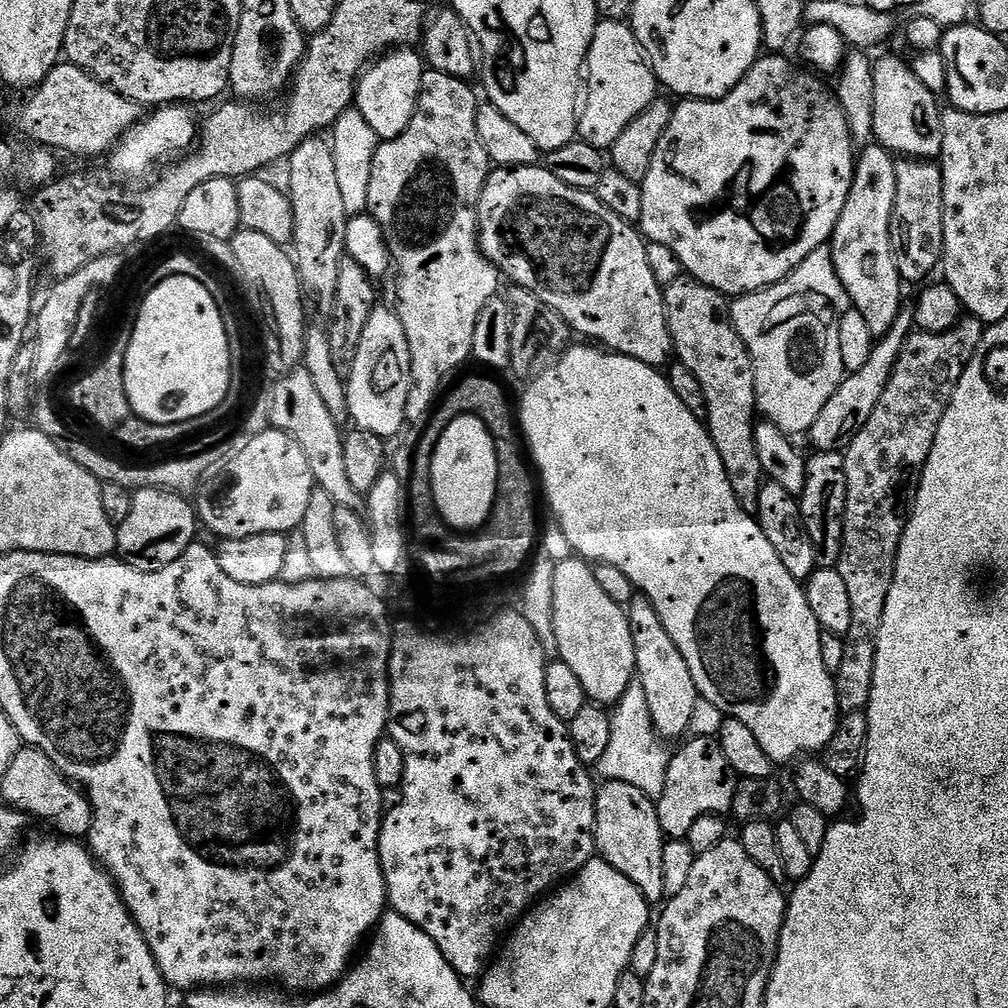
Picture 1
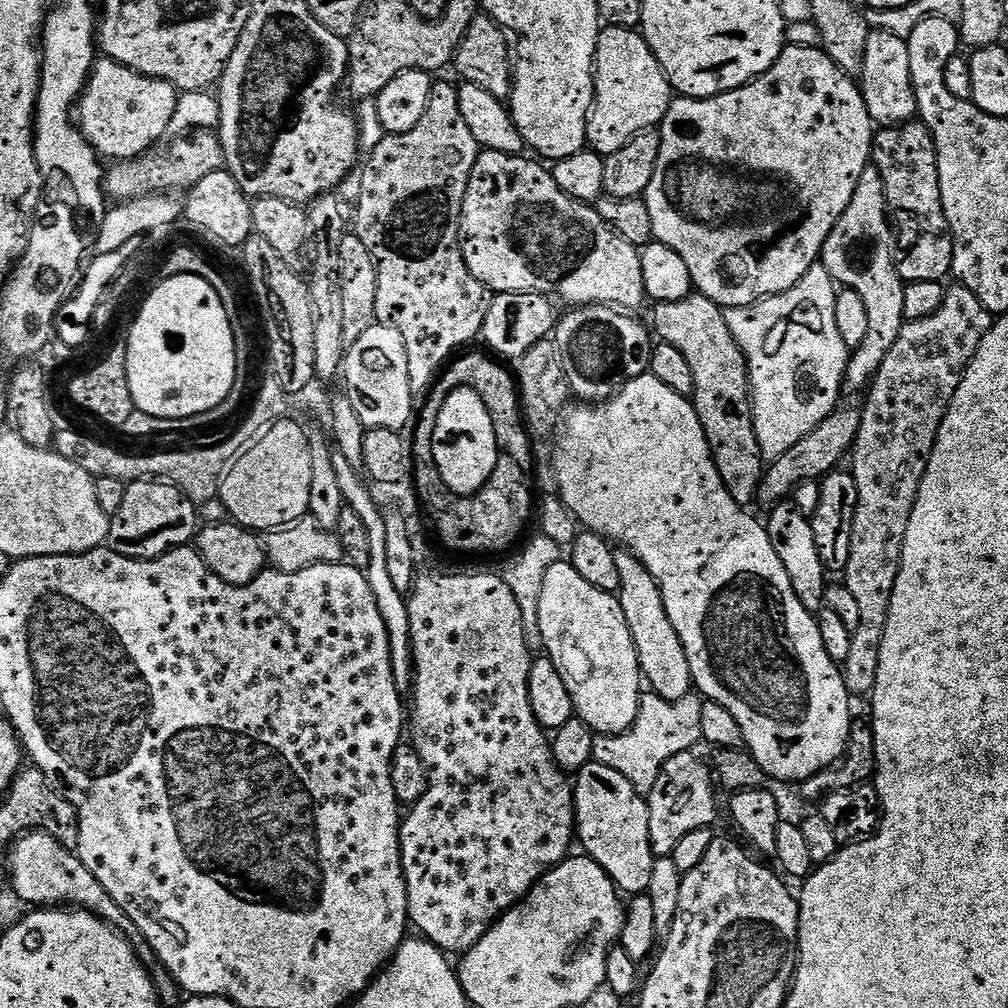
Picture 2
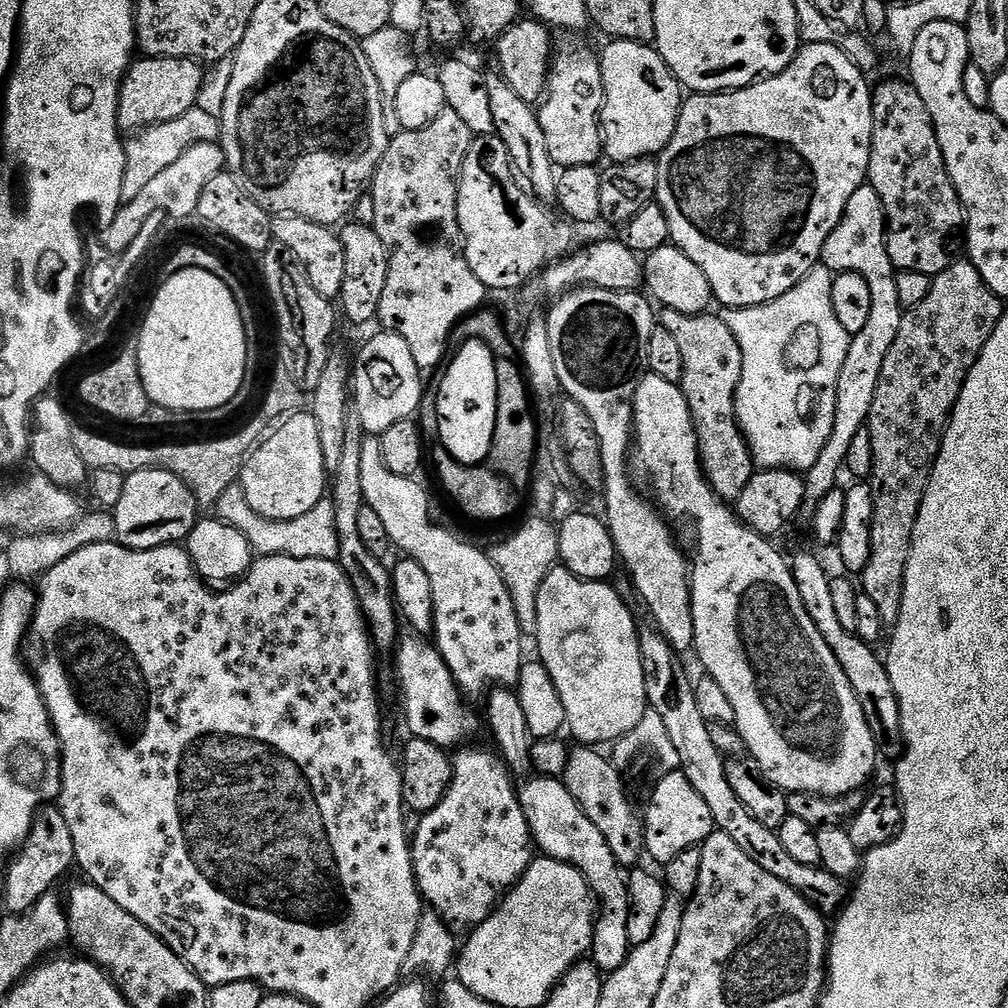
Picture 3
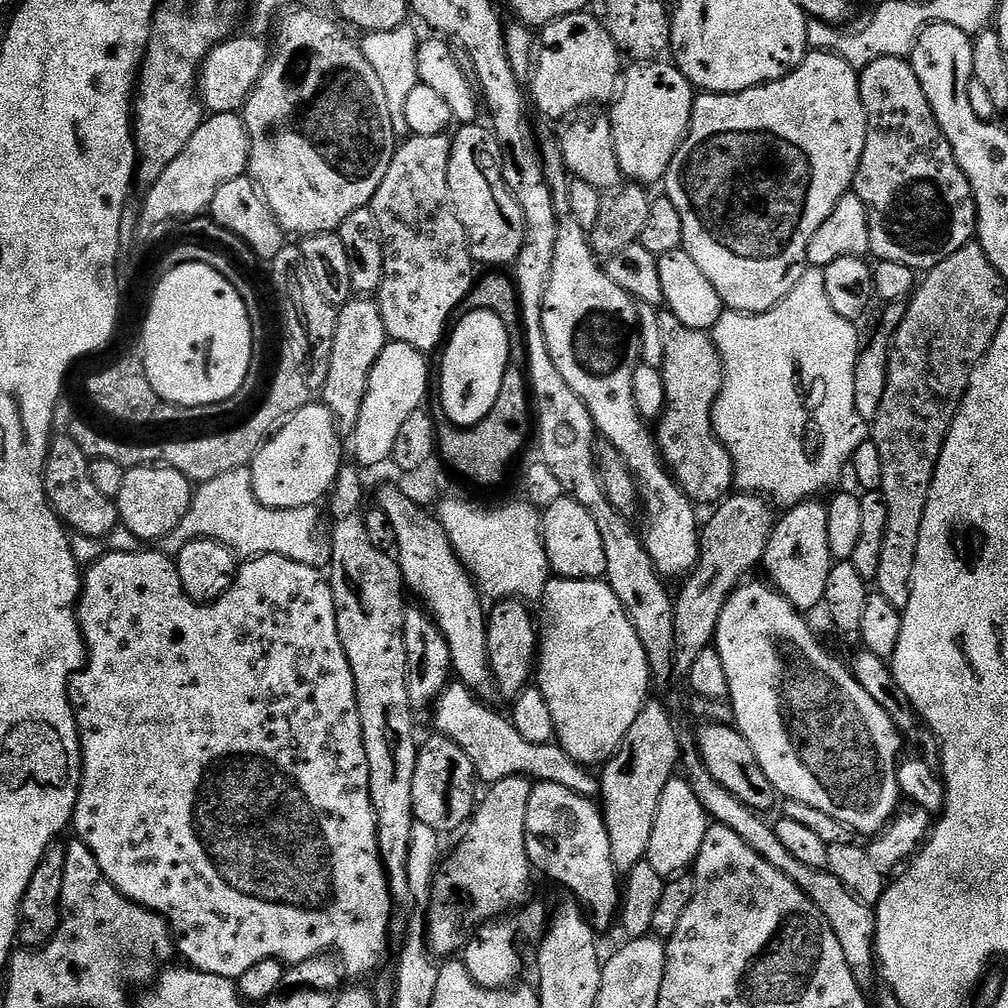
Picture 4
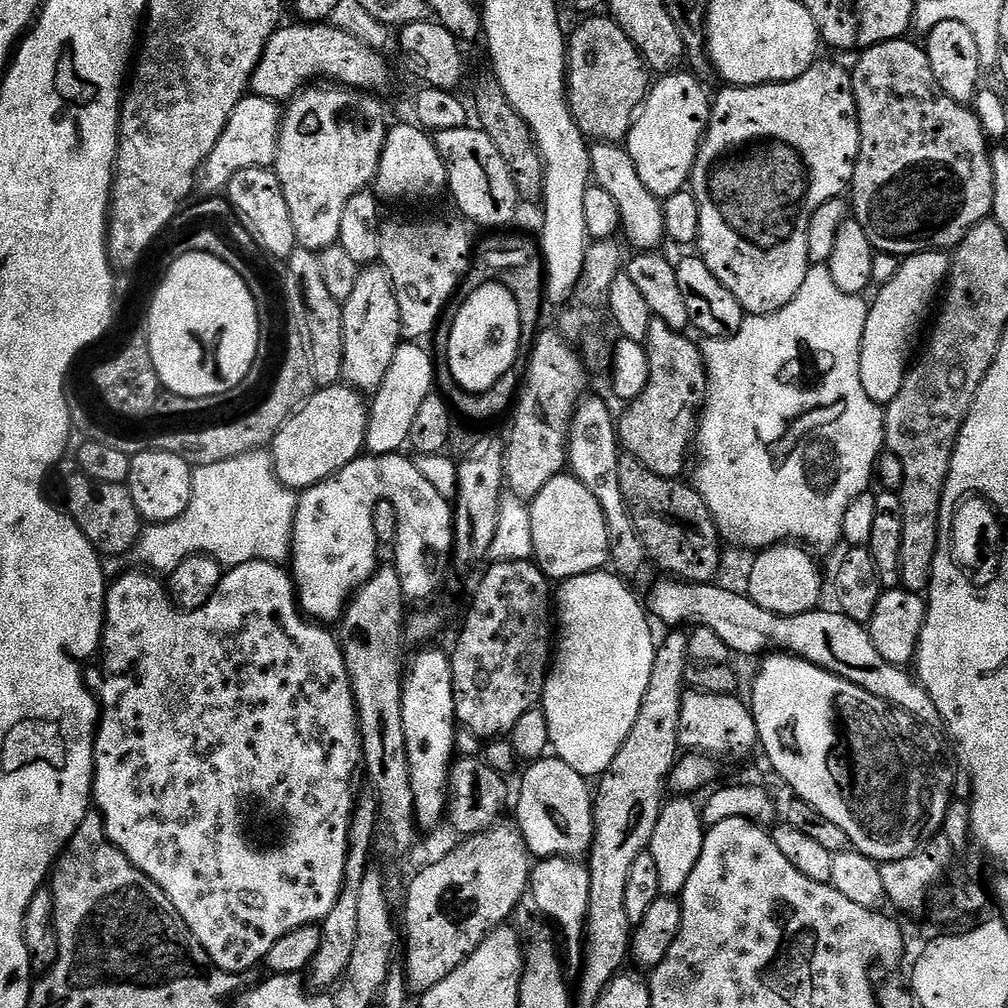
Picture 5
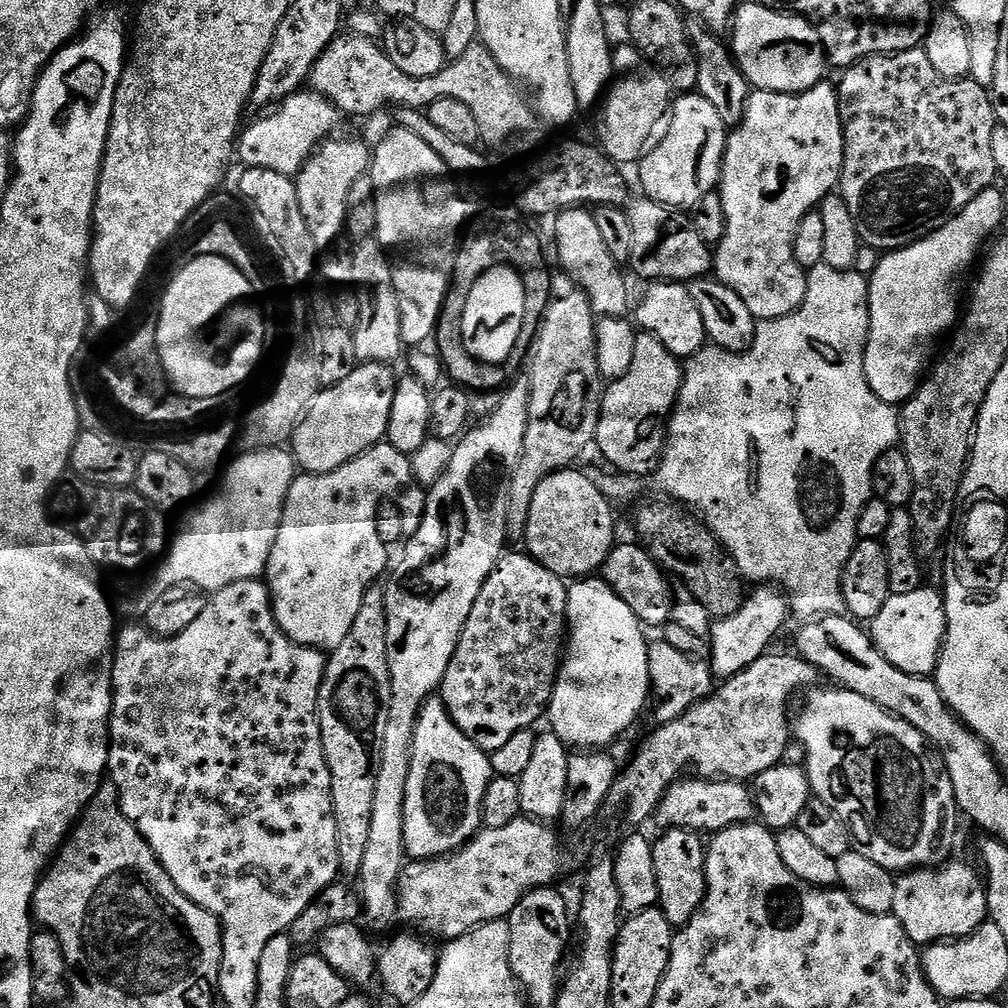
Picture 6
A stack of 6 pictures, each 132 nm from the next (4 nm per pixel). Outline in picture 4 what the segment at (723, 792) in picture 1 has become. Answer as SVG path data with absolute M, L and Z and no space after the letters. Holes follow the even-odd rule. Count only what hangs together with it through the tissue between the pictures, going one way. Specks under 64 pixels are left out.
M673 778L662 794L662 802L658 802L658 818L654 818L654 831L650 834L646 857L650 866L666 878L687 873L695 865L709 827L708 812L702 802L698 802L698 794L694 794L687 779Z

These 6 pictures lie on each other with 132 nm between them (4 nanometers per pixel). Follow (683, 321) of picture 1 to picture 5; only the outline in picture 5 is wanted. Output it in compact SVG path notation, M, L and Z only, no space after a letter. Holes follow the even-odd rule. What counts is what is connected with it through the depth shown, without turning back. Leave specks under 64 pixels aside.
M653 318L650 322L650 334L648 335L646 341L646 347L648 350L648 361L650 362L650 378L648 379L648 385L646 390L642 390L642 394L634 401L631 401L627 405L628 408L624 412L624 417L619 417L618 420L618 435L620 437L620 442L623 451L634 457L638 462L642 462L642 466L646 466L646 470L650 470L654 474L658 474L662 478L670 478L675 480L677 478L683 477L684 467L688 464L688 452L690 456L690 449L694 444L694 437L698 427L698 413L703 409L704 402L708 398L708 375L706 374L706 366L704 365L704 359L700 353L700 345L694 339L687 340L687 335L684 332L676 332L670 326L666 326L666 322Z

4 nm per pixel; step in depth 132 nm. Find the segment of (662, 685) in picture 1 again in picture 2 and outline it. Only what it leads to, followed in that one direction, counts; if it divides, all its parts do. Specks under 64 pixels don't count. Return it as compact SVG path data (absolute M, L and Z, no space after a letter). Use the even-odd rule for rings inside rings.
M617 551L614 562L618 565L620 579L618 599L622 614L626 614L626 626L630 626L630 638L634 638L640 670L647 687L673 702L686 698L694 688L690 658L686 658L686 646L682 646L682 638L678 638L678 630L674 630L674 622L670 622L658 582L633 552Z

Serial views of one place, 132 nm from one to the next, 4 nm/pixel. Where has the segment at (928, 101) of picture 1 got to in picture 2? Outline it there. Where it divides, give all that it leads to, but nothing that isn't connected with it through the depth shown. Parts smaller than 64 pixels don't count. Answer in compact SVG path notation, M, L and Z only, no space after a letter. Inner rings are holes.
M878 27L869 31L866 38L866 59L862 62L858 83L873 125L894 128L898 124L907 124L917 119L908 41L898 38L898 34L890 34Z

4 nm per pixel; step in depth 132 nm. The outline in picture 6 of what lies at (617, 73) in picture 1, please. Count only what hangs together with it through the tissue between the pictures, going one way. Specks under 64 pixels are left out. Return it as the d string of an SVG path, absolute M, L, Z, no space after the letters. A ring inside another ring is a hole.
M699 94L677 95L671 105L667 124L668 133L660 141L655 141L656 149L654 144L651 151L639 161L643 195L668 208L694 210L698 202L706 198L706 194L720 187L730 128L723 124L714 106Z

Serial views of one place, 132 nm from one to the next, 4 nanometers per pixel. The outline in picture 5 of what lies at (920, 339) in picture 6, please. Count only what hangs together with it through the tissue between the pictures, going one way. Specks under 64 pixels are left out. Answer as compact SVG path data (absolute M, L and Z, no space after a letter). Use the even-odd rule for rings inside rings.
M920 252L916 256L901 259L900 269L894 278L877 291L880 293L876 301L871 301L866 330L862 334L860 377L862 390L870 394L874 403L886 406L898 394L898 390L902 390L904 373L913 359L912 347L916 344L916 335L923 330L928 311L930 316L945 287L949 267L949 257L942 252Z

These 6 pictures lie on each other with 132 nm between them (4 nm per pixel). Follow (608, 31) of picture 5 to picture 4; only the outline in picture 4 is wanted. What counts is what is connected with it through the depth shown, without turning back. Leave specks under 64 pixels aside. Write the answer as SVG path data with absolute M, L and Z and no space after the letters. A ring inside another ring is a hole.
M591 11L566 14L550 21L545 28L539 29L538 51L535 53L534 67L530 72L530 92L534 97L535 107L536 104L540 107L542 115L549 116L552 120L560 120L563 116L571 117L576 114L571 112L576 112L587 104L604 104L608 99L611 101L622 84L620 60L622 61L620 47L614 42L614 38L610 38L606 26L602 26L602 22L598 22L598 18L592 15Z

